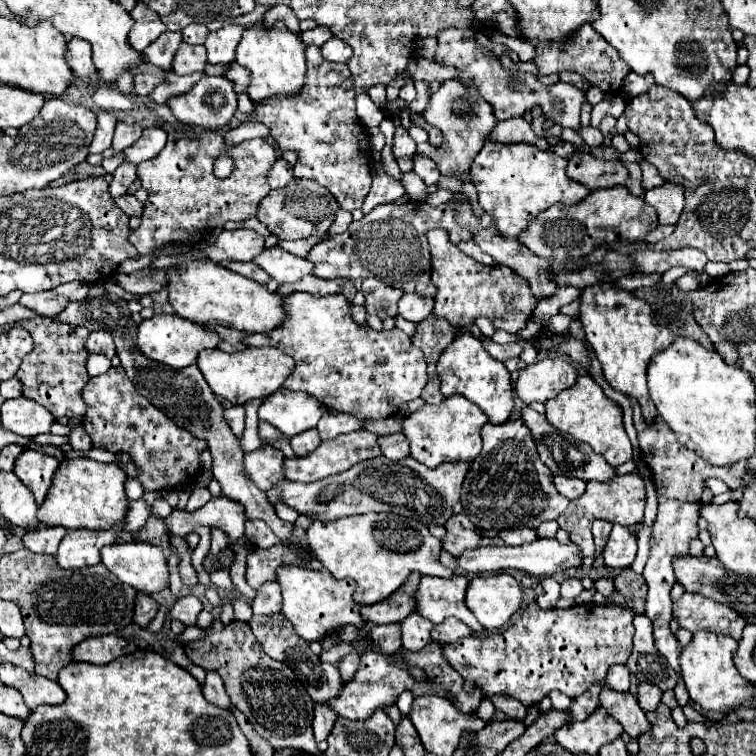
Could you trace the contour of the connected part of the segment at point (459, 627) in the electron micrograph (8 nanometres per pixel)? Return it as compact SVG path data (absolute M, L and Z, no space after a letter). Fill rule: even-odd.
M448 617L444 623L440 623L432 629L432 641L436 641L436 643L456 643L458 639L470 637L470 635L472 635L472 631L468 629L468 625L464 625L456 617Z

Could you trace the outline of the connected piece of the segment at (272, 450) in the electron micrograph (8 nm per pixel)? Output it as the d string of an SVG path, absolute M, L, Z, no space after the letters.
M262 445L260 449L244 455L244 467L256 487L268 491L284 479L284 459L286 457L280 449L272 445Z

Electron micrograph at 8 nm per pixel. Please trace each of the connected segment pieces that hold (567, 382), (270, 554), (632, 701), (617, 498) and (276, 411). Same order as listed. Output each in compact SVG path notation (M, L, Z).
M546 357L520 371L516 395L528 405L532 401L554 399L564 389L570 389L578 379L578 369L564 357Z
M284 543L272 545L268 549L250 547L248 557L246 557L246 581L248 581L248 585L258 589L264 583L276 581L276 569L284 563L306 567L312 571L322 569L320 561L316 559L316 555L312 553L312 549L308 545L304 545L304 549L288 547Z
M604 687L600 693L600 705L624 727L624 731L638 739L640 733L650 731L650 723L644 717L644 711L638 707L638 701L630 693L618 693L610 687Z
M626 473L626 475L616 475L612 481L588 481L586 493L578 499L572 499L566 511L560 515L558 523L560 527L570 535L572 543L580 547L584 557L594 555L594 537L592 537L592 523L596 519L606 519L610 523L620 523L620 525L634 525L640 523L644 517L644 503L646 503L646 489L644 481L638 473Z
M278 389L258 409L260 421L268 421L286 437L300 435L308 429L314 429L324 413L324 407L316 397L304 391Z

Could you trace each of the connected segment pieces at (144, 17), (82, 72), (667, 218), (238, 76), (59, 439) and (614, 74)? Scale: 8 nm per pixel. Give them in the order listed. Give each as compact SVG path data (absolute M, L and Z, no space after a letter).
M138 1L132 9L132 17L136 23L132 27L128 41L134 45L134 49L144 51L152 41L156 41L156 37L160 37L160 33L168 31L164 29L164 23L160 21L158 13L148 9L148 5L144 5L142 1Z
M70 39L66 45L66 57L68 57L68 65L72 65L72 73L76 73L78 79L86 79L94 73L92 49L86 41Z
M664 183L648 189L644 193L644 201L658 211L660 225L676 225L684 209L684 187L676 183Z
M236 61L228 63L228 69L222 73L222 77L230 79L236 87L238 93L248 93L248 87L250 87L250 81L252 81L252 75L248 73L248 69L244 69L242 65L238 65Z
M52 433L40 434L33 437L31 440L39 445L53 445L56 447L60 447L63 444L68 443L67 436L55 435Z
M582 25L580 33L576 33L576 41L570 41L564 47L544 47L544 49L536 49L536 59L534 63L538 65L538 71L542 75L550 75L550 73L558 73L558 71L576 71L582 77L586 77L592 85L600 87L606 93L616 93L622 85L622 79L626 77L626 73L630 71L628 65L620 59L620 55L616 53L616 49L612 49L612 45L608 45L608 41L604 41L604 37L600 37L600 33L596 33L592 29L592 25Z

